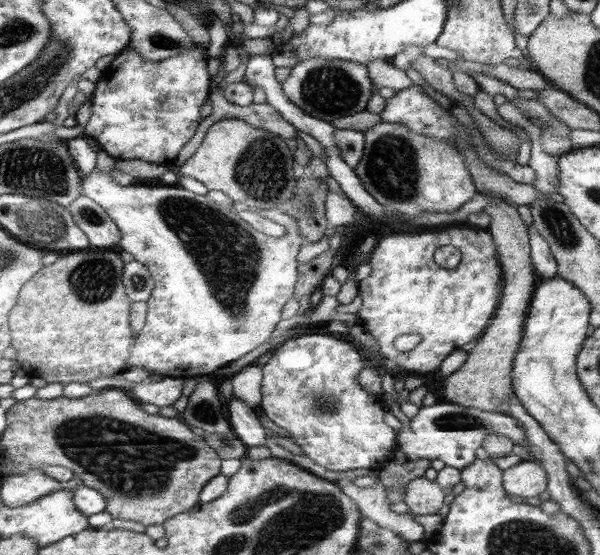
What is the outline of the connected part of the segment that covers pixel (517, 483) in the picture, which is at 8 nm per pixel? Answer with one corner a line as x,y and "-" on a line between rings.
521,461
504,471
507,493
517,497
537,497
546,489
546,471
531,461

